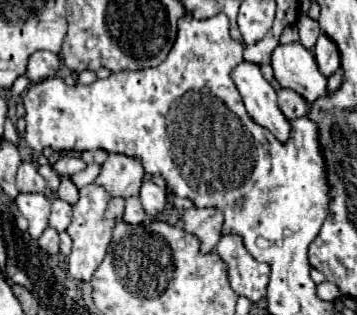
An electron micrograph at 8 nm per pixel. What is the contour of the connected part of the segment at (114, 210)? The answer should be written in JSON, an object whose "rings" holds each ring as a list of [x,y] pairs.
{"rings":[[[113,198],[113,200],[109,202],[109,206],[107,206],[107,212],[105,212],[105,216],[107,216],[109,220],[121,218],[121,214],[123,214],[123,208],[125,208],[125,200],[123,200],[123,198]]]}

